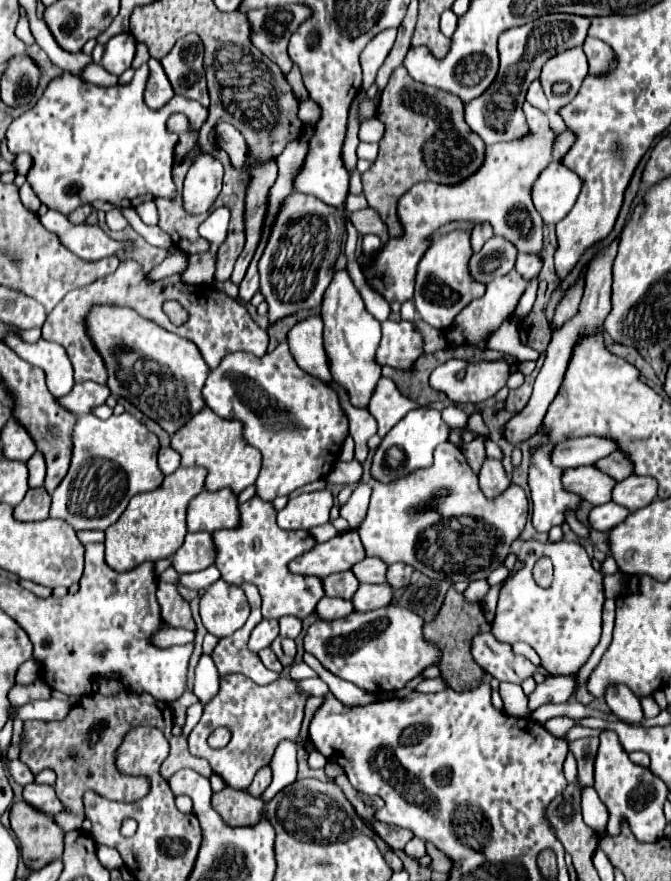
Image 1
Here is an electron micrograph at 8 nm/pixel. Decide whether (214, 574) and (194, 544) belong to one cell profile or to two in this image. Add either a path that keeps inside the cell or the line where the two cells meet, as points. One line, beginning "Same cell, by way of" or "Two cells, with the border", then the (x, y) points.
Two cells, with the border (181, 576), (183, 574), (190, 574), (198, 571), (203, 571), (204, 569), (210, 567), (210, 565), (215, 564)

